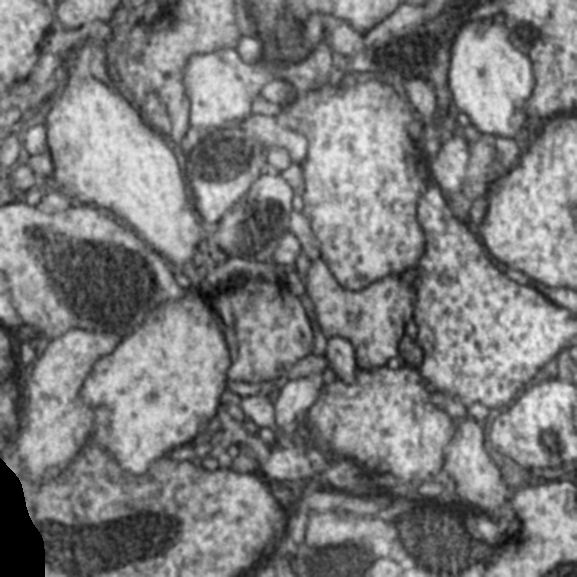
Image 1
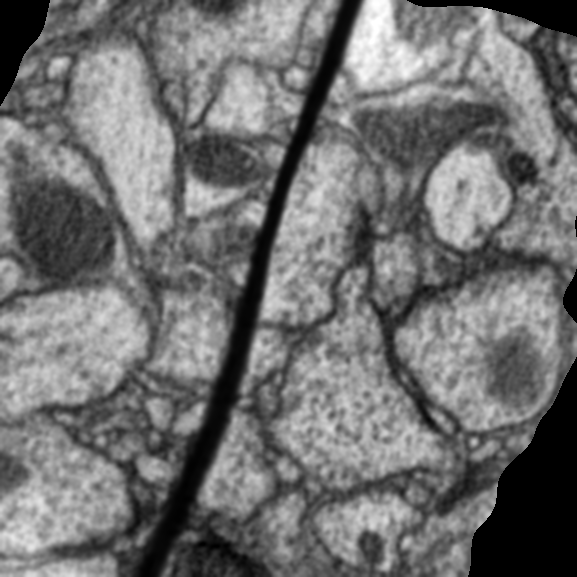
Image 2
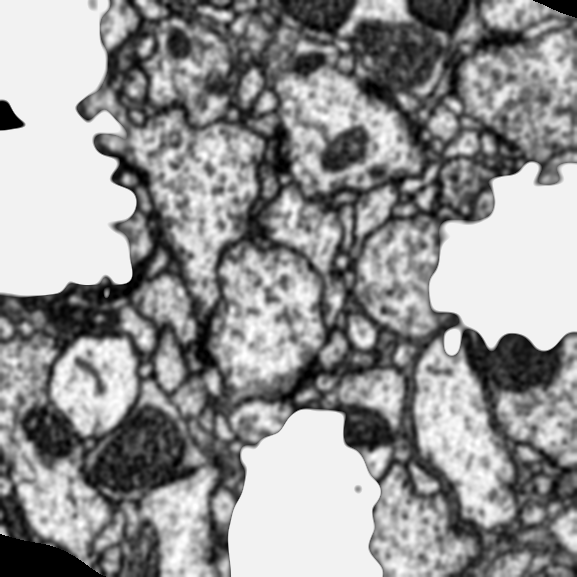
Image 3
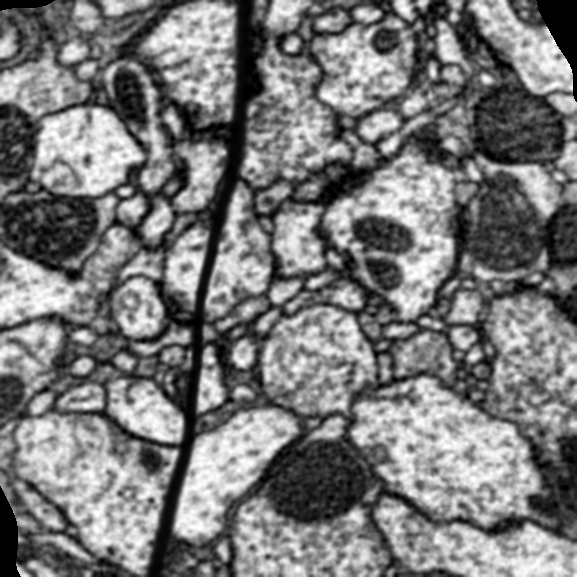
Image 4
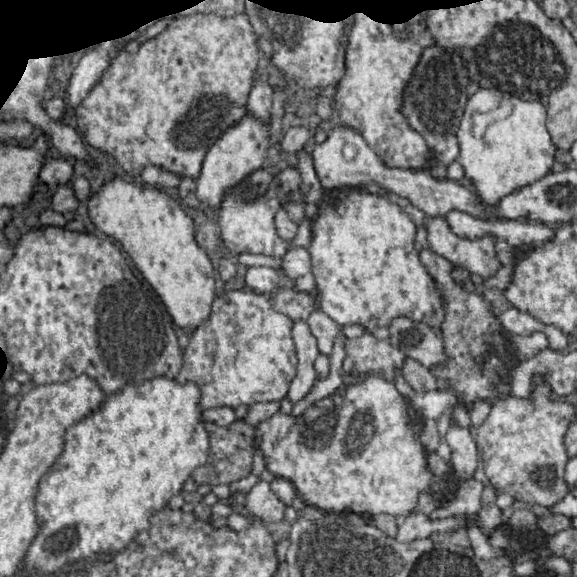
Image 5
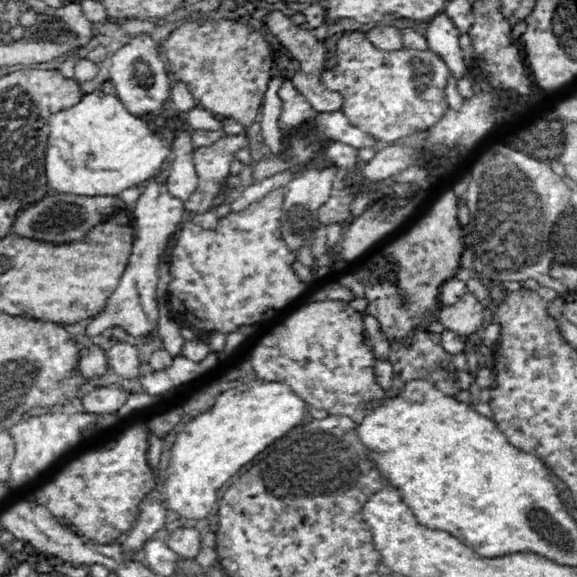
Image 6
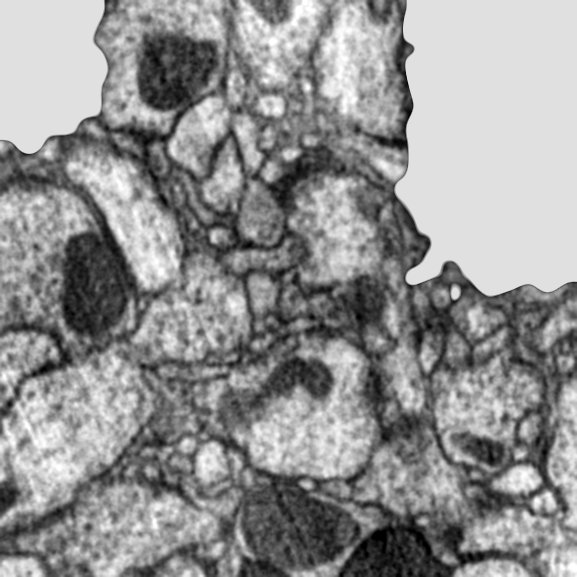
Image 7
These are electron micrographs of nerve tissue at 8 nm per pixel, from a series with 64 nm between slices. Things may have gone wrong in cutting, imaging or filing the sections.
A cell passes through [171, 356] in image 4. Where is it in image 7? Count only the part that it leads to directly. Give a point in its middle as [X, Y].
[268, 143]

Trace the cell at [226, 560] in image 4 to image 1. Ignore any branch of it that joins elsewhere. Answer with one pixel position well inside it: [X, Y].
[54, 202]

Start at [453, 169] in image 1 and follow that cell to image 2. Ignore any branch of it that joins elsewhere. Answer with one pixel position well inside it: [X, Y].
[396, 272]

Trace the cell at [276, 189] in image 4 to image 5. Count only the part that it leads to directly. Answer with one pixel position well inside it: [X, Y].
[417, 340]

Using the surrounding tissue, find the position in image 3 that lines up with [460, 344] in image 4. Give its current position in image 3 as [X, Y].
[474, 149]

